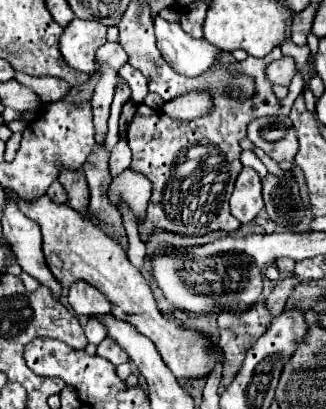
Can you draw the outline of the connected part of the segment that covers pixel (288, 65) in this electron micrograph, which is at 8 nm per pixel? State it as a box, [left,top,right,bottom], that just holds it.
[266,58,296,86]

